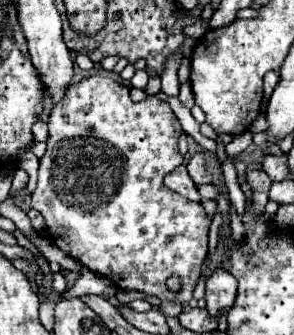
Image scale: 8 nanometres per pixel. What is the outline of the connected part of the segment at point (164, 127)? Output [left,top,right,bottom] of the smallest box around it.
[32,76,210,304]

